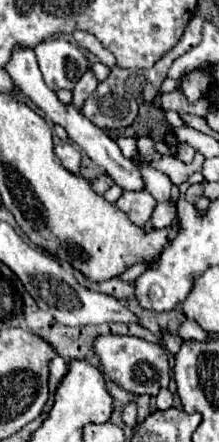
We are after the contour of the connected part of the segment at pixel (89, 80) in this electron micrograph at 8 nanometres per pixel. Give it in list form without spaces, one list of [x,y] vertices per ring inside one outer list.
[[[89,68],[89,70],[83,74],[83,78],[77,82],[77,86],[73,88],[73,104],[81,106],[83,100],[97,88],[97,84],[99,84],[99,80],[95,78],[93,70]]]

